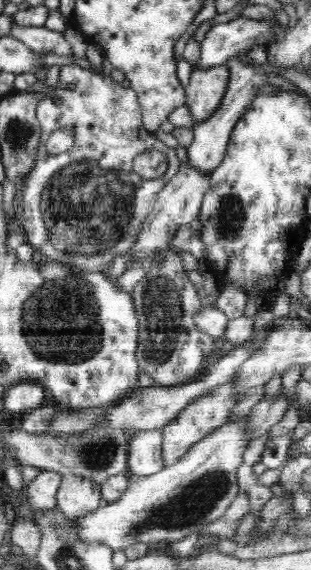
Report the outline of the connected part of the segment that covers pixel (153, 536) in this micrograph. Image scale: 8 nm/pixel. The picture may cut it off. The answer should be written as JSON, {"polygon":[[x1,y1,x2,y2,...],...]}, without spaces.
{"polygon":[[248,417,220,425,206,438,193,444,192,448,176,464,164,467,150,476,127,473,129,483,124,494,118,500,104,503,96,510,71,519,79,539,82,542,103,542,114,551,126,549,136,542,147,545,150,543,166,544,178,542,182,538,198,532,202,526,208,526,210,522,224,516,224,512,228,510,228,506,232,504,232,500,236,498,239,491,236,472,239,466,243,464,243,457,250,443,248,442,246,424,248,424]]}

